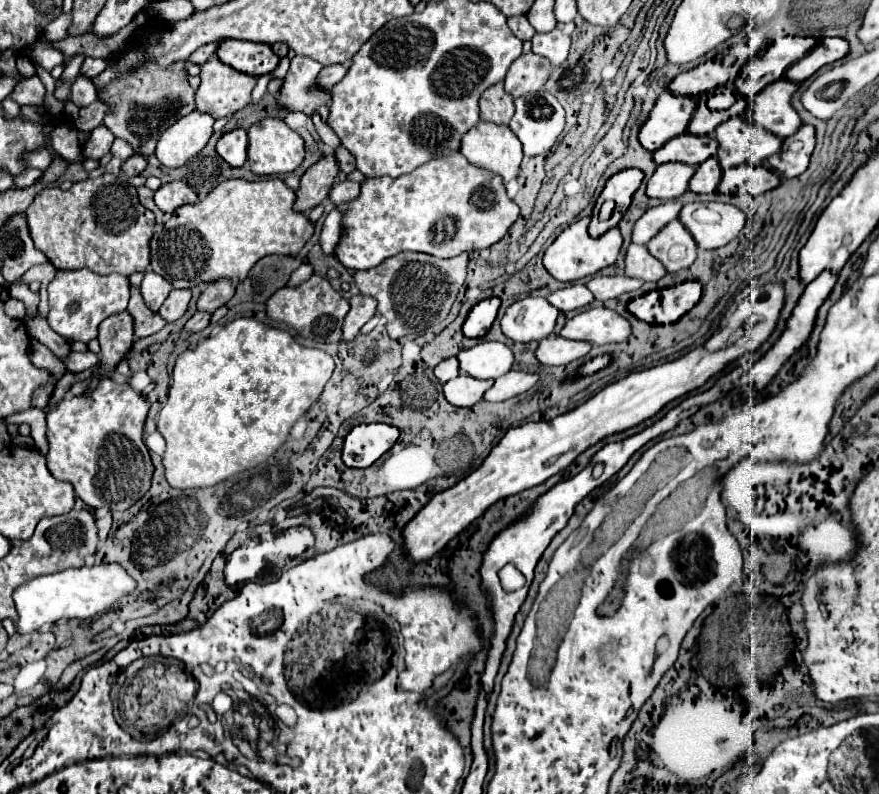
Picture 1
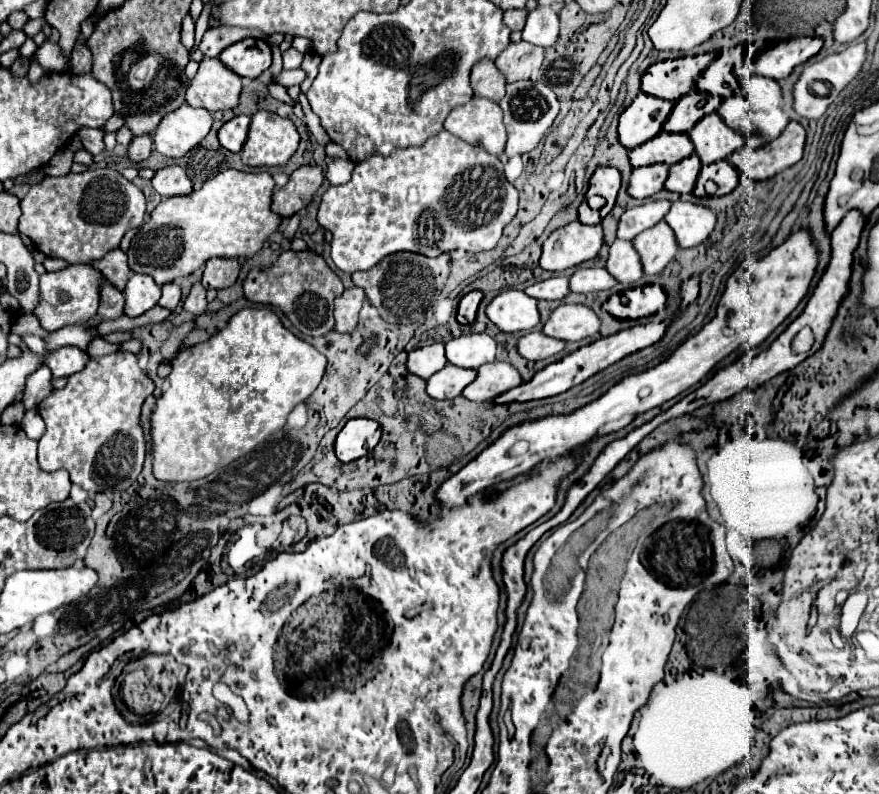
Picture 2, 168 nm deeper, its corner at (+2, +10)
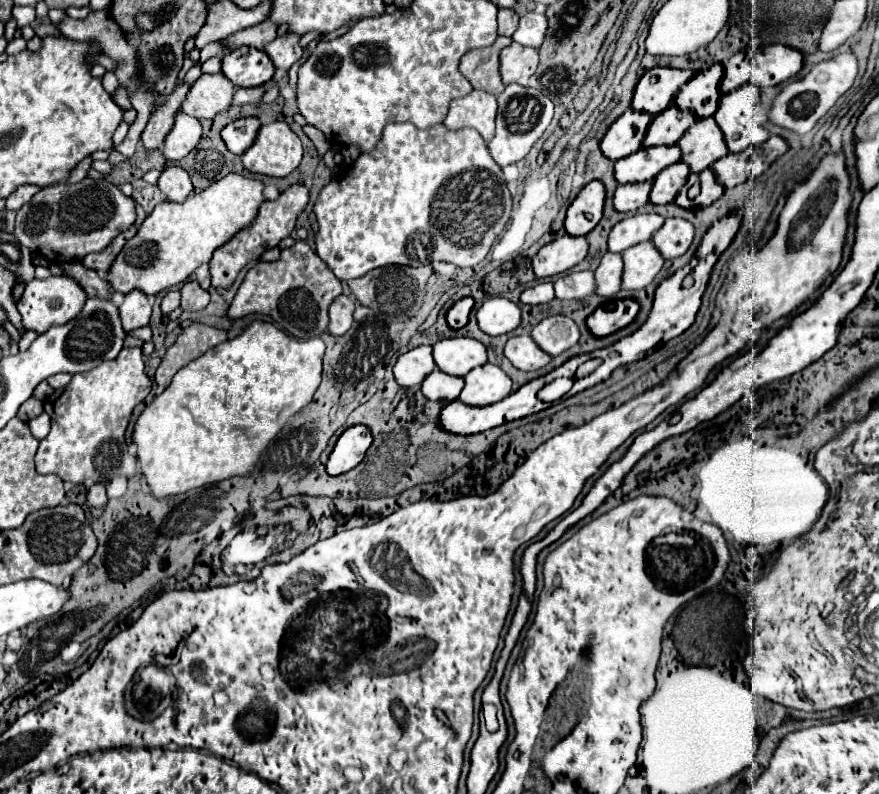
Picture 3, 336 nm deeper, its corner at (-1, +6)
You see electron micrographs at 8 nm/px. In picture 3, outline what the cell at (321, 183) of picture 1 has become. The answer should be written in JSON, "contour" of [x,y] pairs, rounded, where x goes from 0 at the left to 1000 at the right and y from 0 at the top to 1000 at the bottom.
{"contour":[[[334,230],[330,233],[325,241],[319,243],[319,248],[314,253],[300,253],[296,261],[296,268],[289,278],[289,283],[284,283],[282,288],[273,291],[264,304],[259,304],[259,309],[255,309],[255,314],[248,314],[239,329],[239,346],[241,346],[241,361],[246,364],[259,364],[268,346],[273,344],[273,339],[289,329],[291,324],[296,324],[303,314],[314,311],[323,298],[328,298],[334,291],[337,276],[339,271],[348,263],[353,253],[353,238],[346,230]]]}

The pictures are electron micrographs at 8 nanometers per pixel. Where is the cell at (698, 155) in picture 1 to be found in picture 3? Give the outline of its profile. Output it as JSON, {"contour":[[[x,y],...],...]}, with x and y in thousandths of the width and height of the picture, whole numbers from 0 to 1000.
{"contour":[[[749,183],[749,185],[730,185],[728,190],[708,198],[699,205],[703,230],[728,230],[742,228],[751,215],[774,203],[771,183]]]}

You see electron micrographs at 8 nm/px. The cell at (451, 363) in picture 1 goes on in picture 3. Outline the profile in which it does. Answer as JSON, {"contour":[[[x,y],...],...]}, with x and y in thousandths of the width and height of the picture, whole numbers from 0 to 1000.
{"contour":[[[478,435],[453,450],[453,455],[448,460],[448,475],[451,475],[453,485],[457,485],[457,487],[473,487],[494,465],[496,465],[496,457],[491,452],[491,437]]]}

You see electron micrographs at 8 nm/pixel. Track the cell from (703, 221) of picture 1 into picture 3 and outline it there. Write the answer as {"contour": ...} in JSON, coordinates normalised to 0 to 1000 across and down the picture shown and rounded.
{"contour":[[[760,273],[755,283],[749,288],[749,293],[744,293],[742,304],[751,314],[751,319],[755,319],[755,326],[767,326],[783,316],[790,293],[792,288],[785,278],[774,273]]]}

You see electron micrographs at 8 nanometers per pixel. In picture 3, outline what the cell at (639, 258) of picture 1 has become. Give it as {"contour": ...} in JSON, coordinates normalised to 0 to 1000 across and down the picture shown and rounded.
{"contour":[[[689,319],[678,339],[678,372],[696,374],[708,364],[710,329],[705,319]]]}

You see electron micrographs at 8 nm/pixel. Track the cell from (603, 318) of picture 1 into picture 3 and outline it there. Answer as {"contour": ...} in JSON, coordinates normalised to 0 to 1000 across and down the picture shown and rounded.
{"contour":[[[628,397],[617,402],[605,414],[605,427],[612,432],[614,440],[633,450],[660,429],[660,414],[648,399]]]}

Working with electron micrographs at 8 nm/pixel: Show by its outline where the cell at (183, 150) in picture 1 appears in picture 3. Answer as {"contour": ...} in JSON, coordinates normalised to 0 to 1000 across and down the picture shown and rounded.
{"contour":[[[203,140],[198,150],[198,160],[189,170],[184,193],[189,200],[203,203],[212,198],[228,180],[228,175],[230,175],[230,155],[223,147]]]}

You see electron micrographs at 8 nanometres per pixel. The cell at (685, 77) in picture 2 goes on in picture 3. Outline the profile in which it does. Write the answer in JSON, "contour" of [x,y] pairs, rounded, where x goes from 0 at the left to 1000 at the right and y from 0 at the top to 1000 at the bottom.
{"contour":[[[744,84],[724,107],[719,137],[735,140],[742,145],[753,142],[762,135],[769,117],[778,105],[790,97],[790,89],[767,84]]]}

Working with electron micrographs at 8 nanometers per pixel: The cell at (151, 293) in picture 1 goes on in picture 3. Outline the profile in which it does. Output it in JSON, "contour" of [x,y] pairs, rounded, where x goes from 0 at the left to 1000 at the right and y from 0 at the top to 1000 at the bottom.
{"contour":[[[152,364],[141,372],[141,379],[134,389],[137,389],[137,404],[141,417],[150,417],[168,409],[171,394],[173,394],[173,379],[166,369],[162,369],[159,364]]]}

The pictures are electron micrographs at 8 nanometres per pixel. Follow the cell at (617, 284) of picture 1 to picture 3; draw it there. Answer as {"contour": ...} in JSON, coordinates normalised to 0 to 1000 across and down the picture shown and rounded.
{"contour":[[[676,341],[646,344],[630,354],[630,366],[635,377],[667,377],[678,366]]]}

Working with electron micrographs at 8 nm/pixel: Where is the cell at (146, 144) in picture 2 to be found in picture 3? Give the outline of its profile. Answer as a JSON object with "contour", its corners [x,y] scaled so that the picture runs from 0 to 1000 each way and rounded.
{"contour":[[[207,105],[205,112],[200,112],[200,117],[196,117],[196,122],[191,122],[191,127],[187,127],[187,132],[182,132],[182,137],[177,137],[177,142],[173,142],[164,168],[162,168],[162,180],[166,190],[175,190],[182,188],[187,180],[187,173],[191,170],[191,165],[198,157],[198,145],[205,137],[212,117],[214,117],[216,107]]]}

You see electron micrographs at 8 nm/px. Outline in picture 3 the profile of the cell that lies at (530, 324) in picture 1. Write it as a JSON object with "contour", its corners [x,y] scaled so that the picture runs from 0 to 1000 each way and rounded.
{"contour":[[[560,374],[544,389],[544,409],[553,422],[573,422],[585,417],[594,407],[594,389],[589,382]]]}

